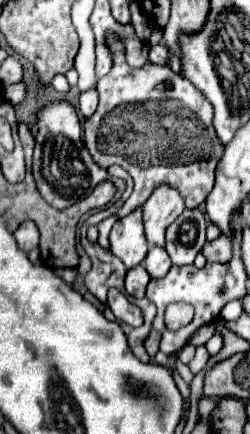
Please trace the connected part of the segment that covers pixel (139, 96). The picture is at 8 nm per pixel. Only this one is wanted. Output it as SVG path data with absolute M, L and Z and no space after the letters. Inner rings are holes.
M106 33L106 43L112 51L112 71L98 79L100 103L96 113L84 121L84 143L100 167L120 165L134 179L134 193L116 213L130 215L142 207L158 185L180 189L188 209L204 203L214 185L214 171L224 153L214 127L212 105L186 79L168 67L146 63L142 69L132 69L124 59L124 45L116 33Z

